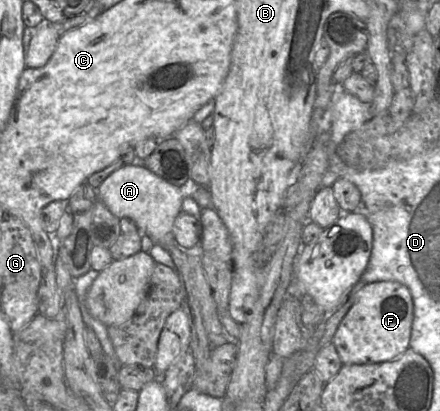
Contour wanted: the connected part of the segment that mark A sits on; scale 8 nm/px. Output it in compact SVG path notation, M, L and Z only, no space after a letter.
M123 165L111 173L96 188L97 198L118 219L132 219L143 236L154 244L161 241L175 241L172 228L175 218L181 211L183 197L178 187L168 183L143 166Z

